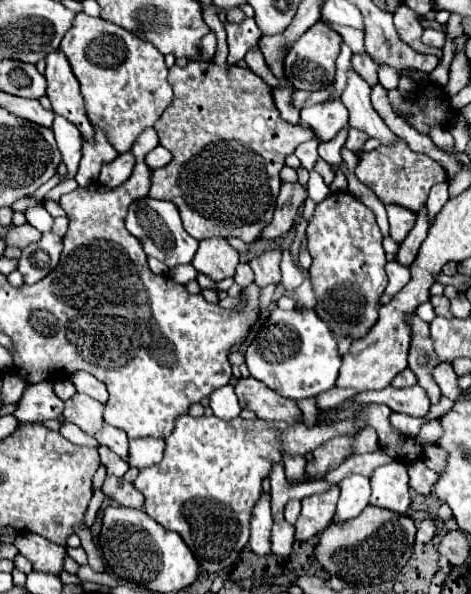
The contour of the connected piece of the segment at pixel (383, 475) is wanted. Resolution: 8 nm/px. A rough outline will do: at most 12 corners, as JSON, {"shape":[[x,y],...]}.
{"shape":[[406,466],[374,470],[372,506],[404,514],[410,506]]}

